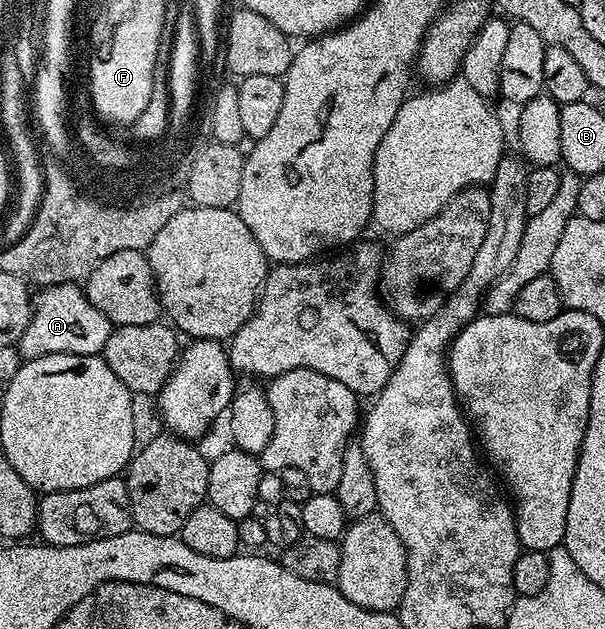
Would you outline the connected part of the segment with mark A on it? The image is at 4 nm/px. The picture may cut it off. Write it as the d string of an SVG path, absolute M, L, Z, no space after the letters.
M67 282L61 286L45 286L35 295L32 319L22 332L18 349L21 359L41 358L51 354L94 354L103 351L106 340L110 340L112 321L84 294L77 283Z

